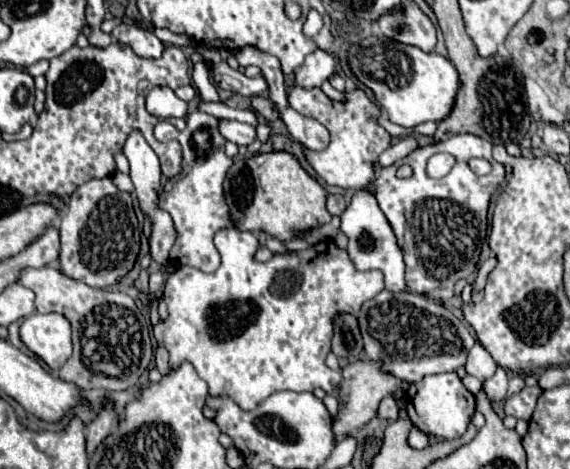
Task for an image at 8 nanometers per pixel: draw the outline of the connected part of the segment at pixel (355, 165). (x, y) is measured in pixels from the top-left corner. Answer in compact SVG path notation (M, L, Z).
M293 87L289 91L289 103L303 115L315 117L331 135L331 141L323 151L311 151L303 147L307 161L327 185L341 189L361 189L373 181L373 163L391 145L391 135L377 125L375 117L379 115L379 107L361 89L347 93L347 101L341 103L331 101L321 89L301 91L301 87Z

